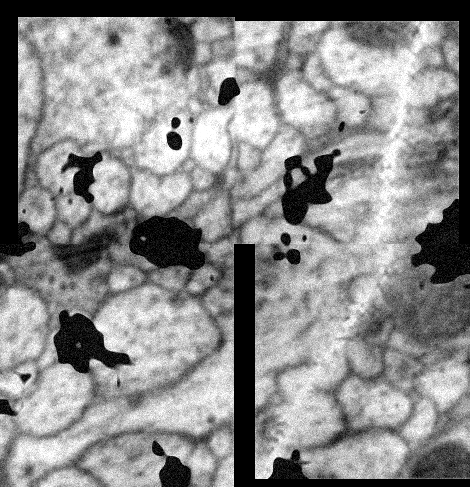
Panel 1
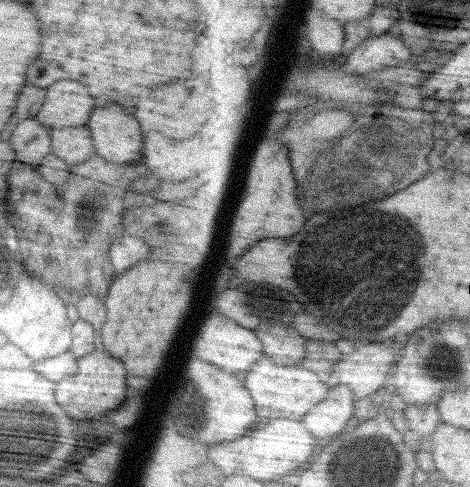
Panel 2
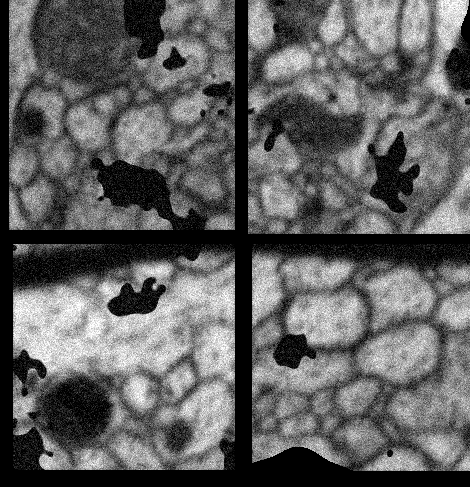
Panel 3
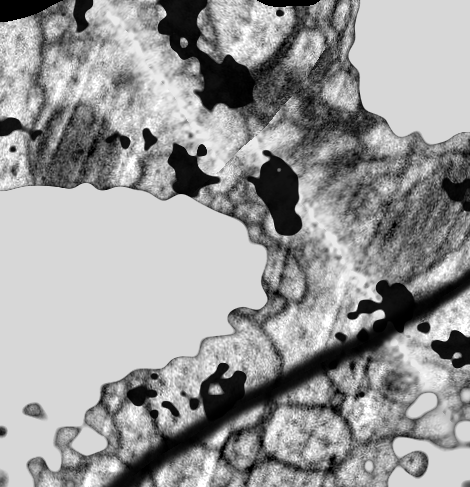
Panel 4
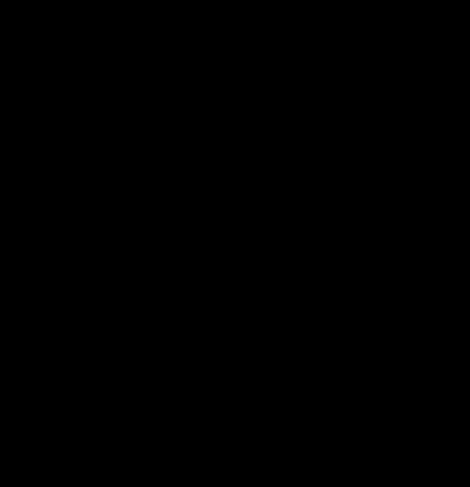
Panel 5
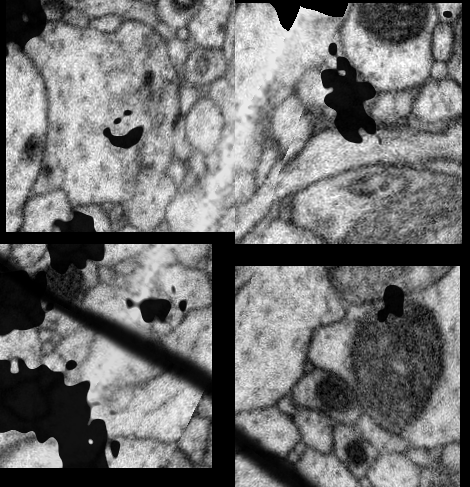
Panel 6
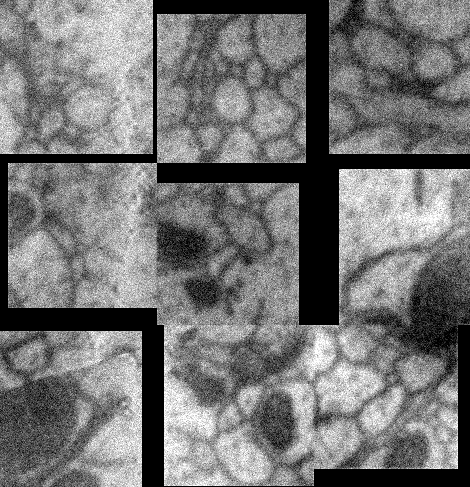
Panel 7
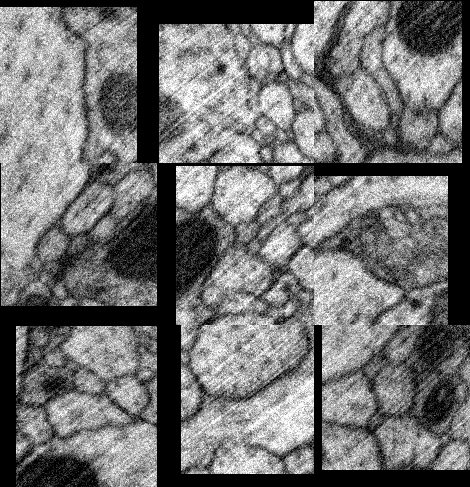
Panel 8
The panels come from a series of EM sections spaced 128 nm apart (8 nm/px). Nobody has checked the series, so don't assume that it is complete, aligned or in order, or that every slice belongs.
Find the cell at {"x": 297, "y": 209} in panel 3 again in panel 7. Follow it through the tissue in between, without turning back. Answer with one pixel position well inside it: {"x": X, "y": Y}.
{"x": 246, "y": 230}

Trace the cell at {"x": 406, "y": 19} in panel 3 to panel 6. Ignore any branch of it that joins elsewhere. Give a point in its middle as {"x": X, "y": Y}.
{"x": 442, "y": 101}

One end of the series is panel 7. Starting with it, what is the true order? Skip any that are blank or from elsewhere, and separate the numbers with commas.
7, 2, 1, 6, 8, 4, 3

